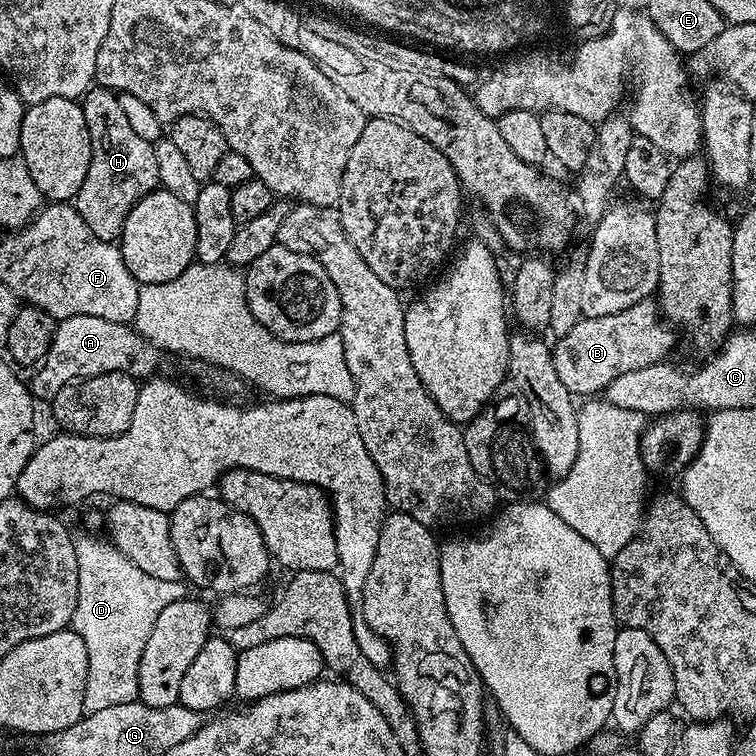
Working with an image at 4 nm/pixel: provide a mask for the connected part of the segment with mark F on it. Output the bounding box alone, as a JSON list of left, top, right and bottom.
[5,202,142,325]

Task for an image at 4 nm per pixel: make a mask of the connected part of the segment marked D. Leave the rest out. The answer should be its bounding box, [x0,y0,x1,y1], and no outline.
[70,531,186,713]

